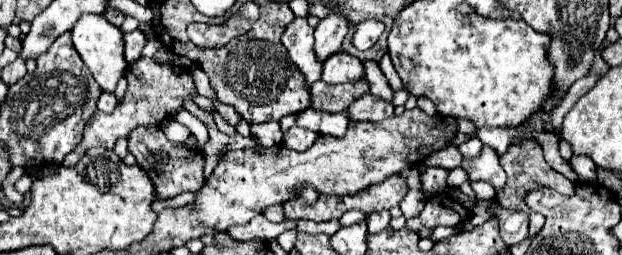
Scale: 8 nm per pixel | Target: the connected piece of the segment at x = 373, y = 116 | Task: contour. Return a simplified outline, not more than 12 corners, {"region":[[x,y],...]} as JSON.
{"region":[[364,94],[348,108],[350,120],[382,122],[392,102]]}

